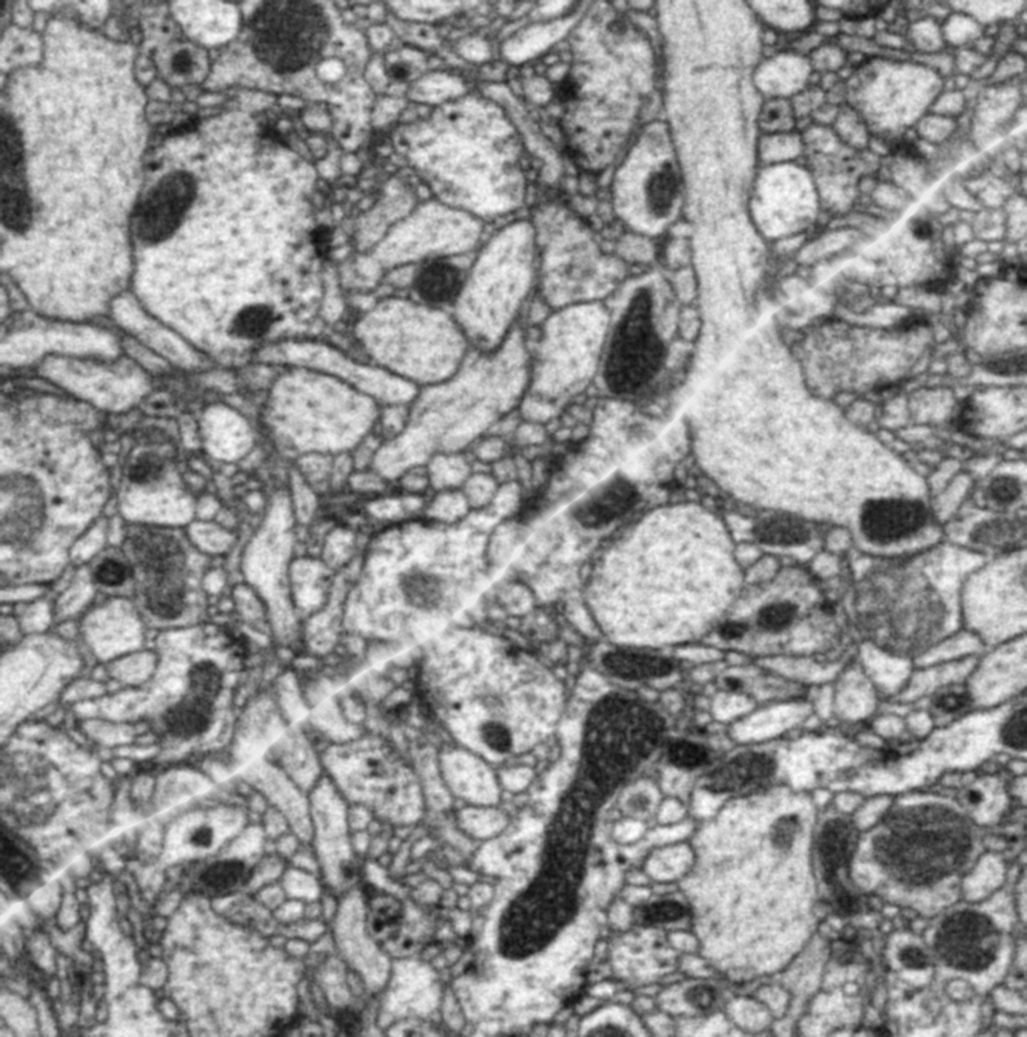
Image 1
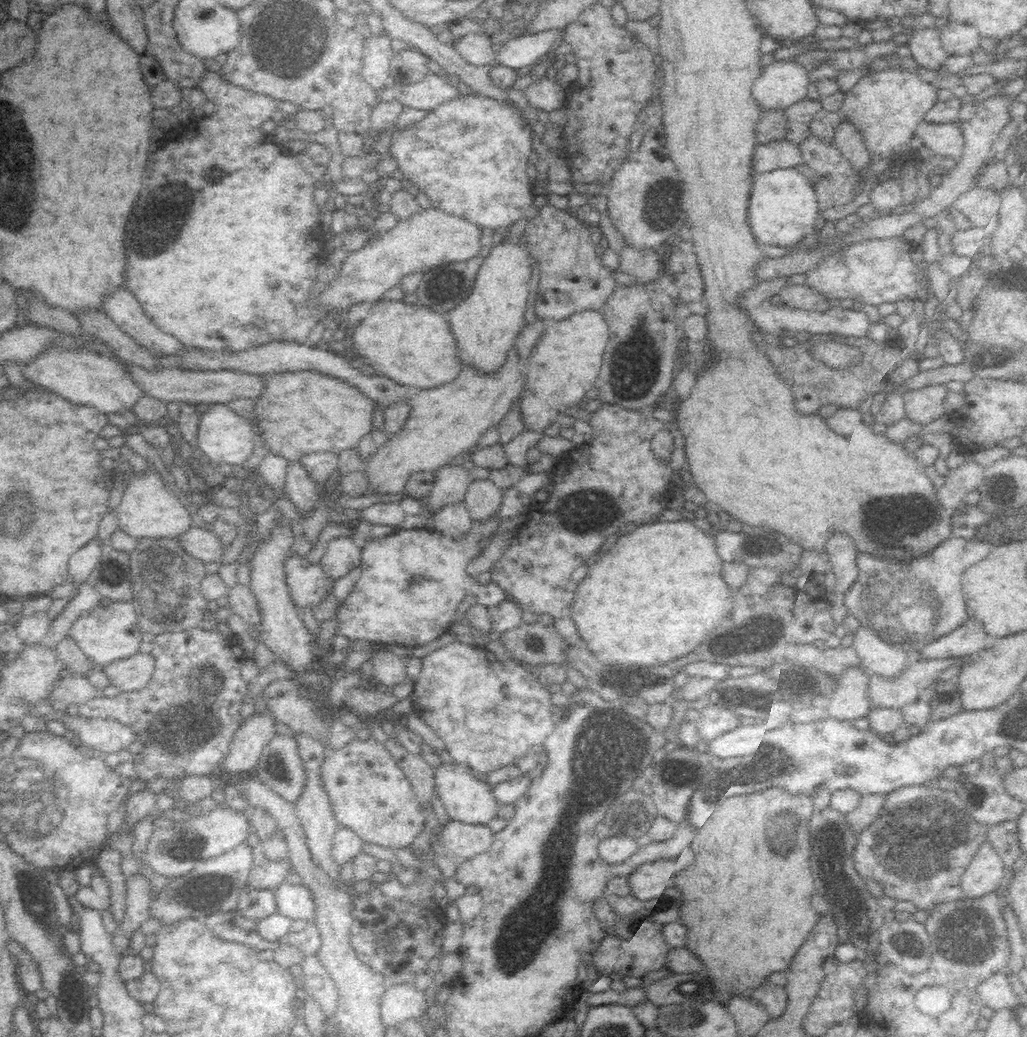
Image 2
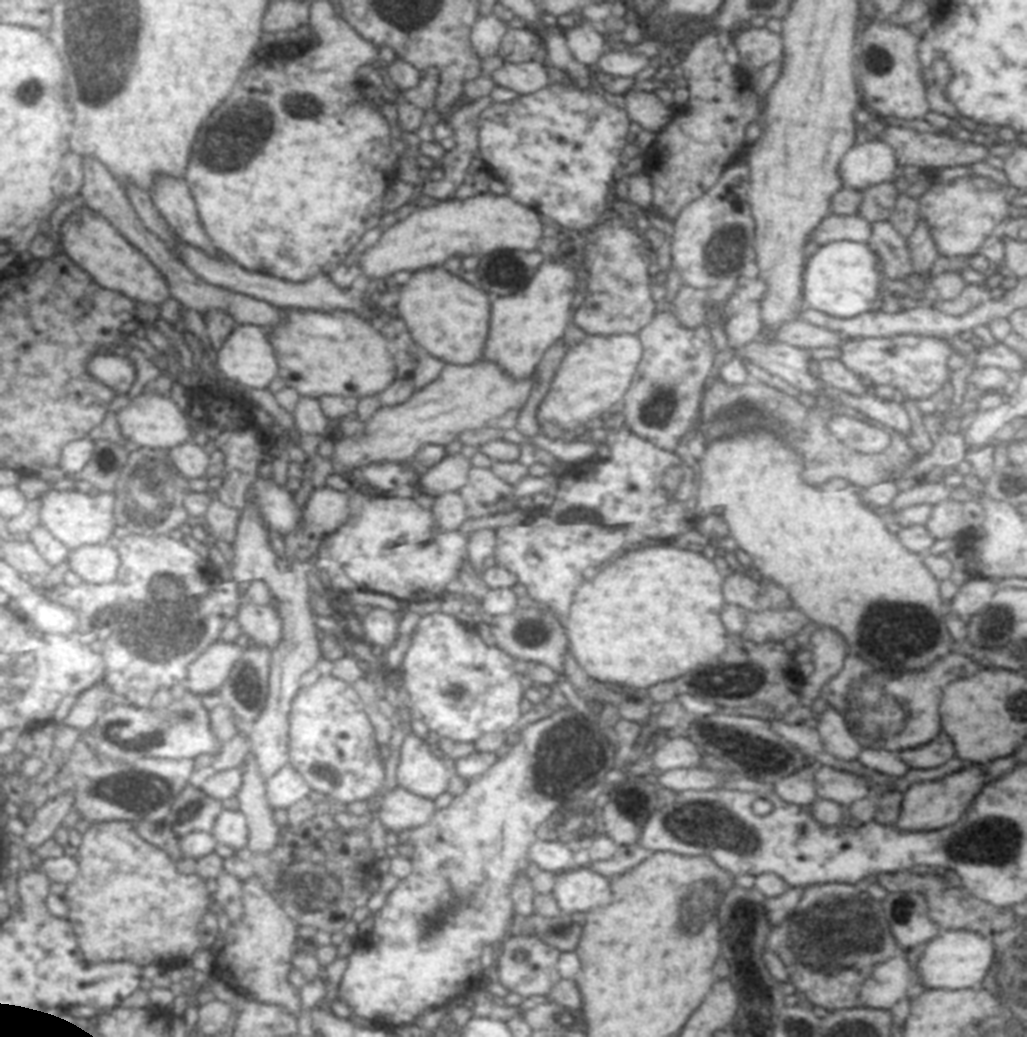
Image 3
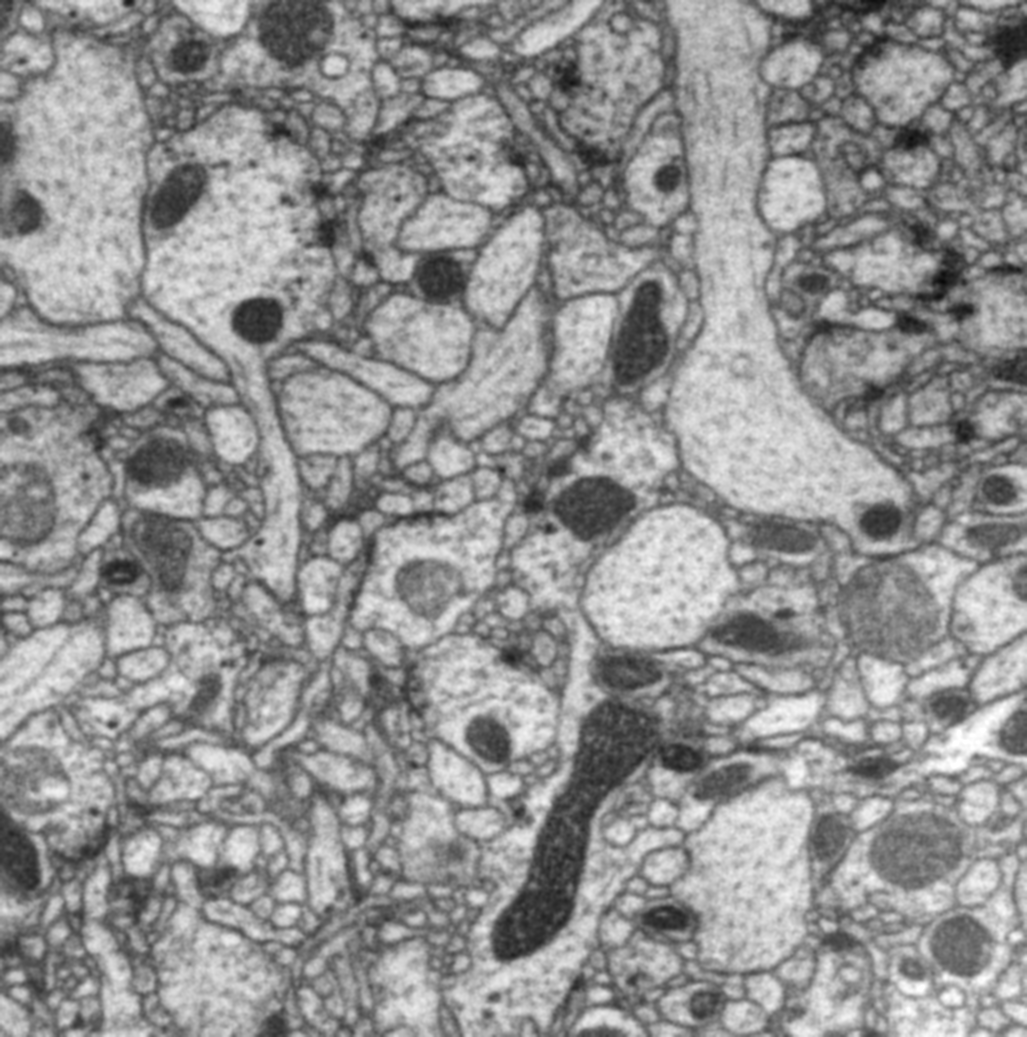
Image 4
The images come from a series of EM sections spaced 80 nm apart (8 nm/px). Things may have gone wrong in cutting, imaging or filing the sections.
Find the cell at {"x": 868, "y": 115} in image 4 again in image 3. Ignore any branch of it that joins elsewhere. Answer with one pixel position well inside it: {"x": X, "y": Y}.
{"x": 921, "y": 242}

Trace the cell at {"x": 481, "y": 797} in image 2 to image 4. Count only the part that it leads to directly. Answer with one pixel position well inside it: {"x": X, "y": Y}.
{"x": 451, "y": 776}

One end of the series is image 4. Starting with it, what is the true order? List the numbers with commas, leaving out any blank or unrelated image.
4, 1, 2, 3

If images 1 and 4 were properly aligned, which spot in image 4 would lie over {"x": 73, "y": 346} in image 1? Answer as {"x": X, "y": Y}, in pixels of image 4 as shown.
{"x": 79, "y": 341}

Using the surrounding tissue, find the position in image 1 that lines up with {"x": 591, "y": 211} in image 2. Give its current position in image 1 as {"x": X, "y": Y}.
{"x": 590, "y": 206}

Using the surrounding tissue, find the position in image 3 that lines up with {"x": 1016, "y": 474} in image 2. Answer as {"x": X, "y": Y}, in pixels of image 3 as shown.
{"x": 1018, "y": 606}

